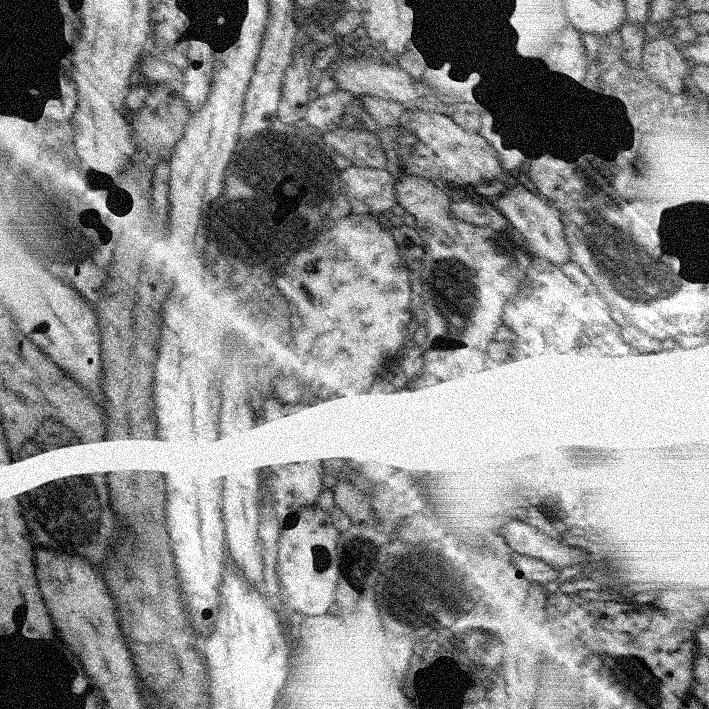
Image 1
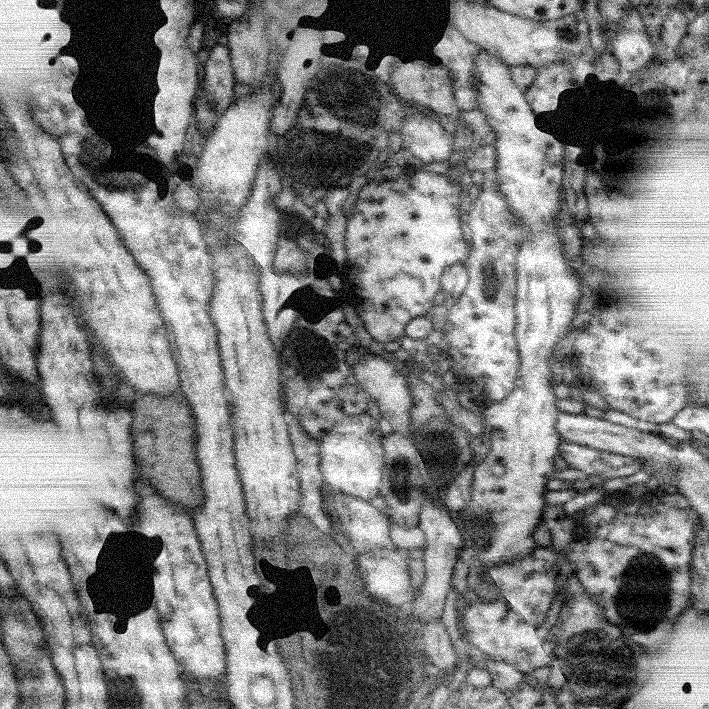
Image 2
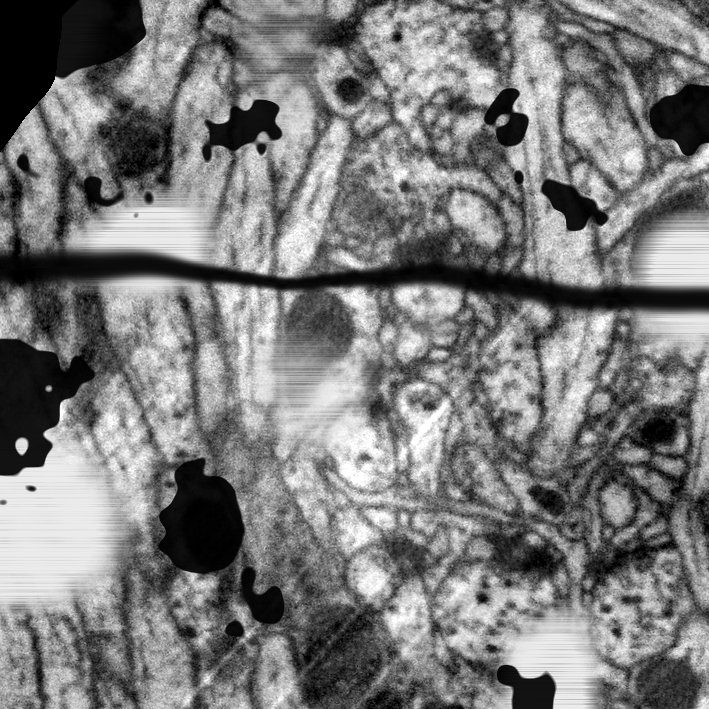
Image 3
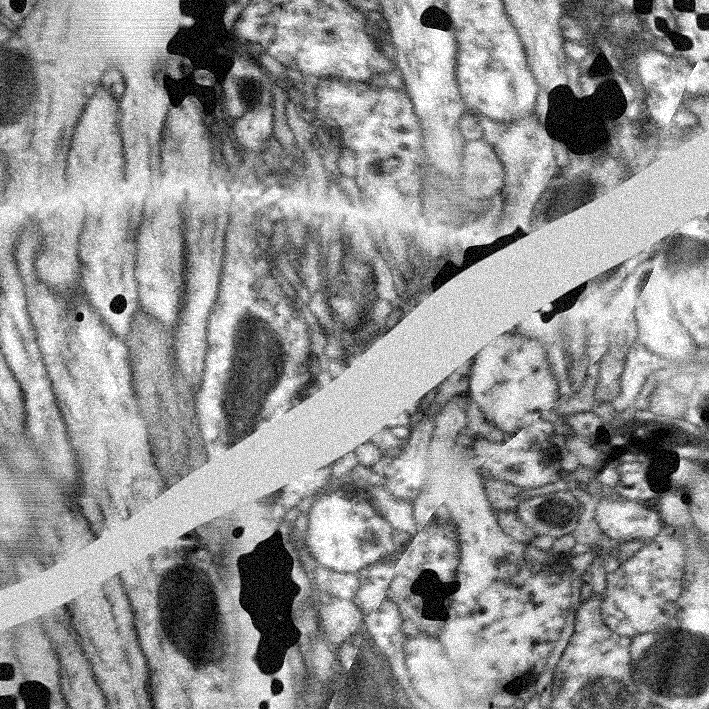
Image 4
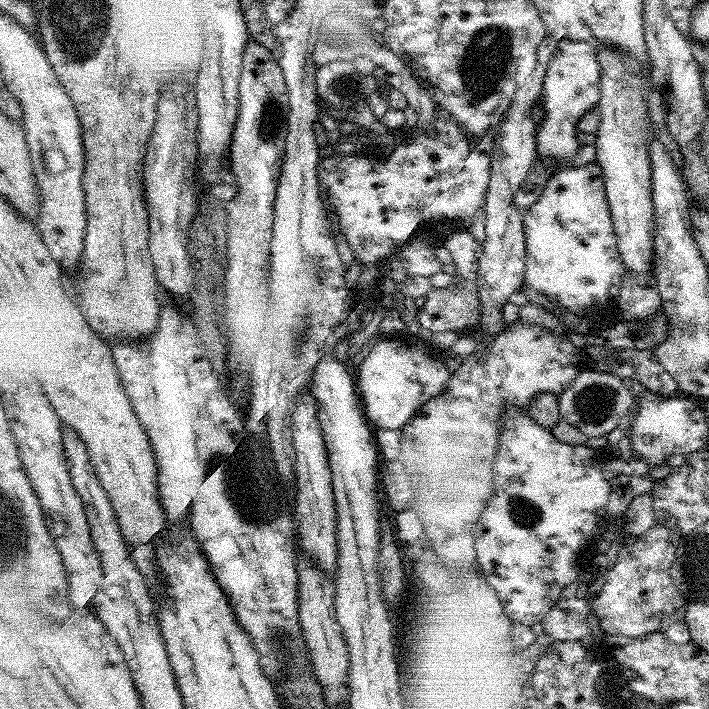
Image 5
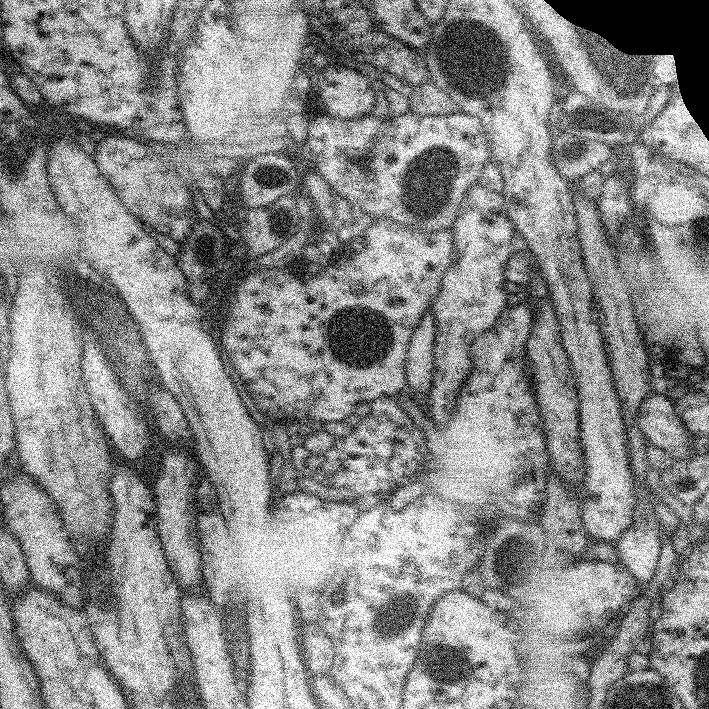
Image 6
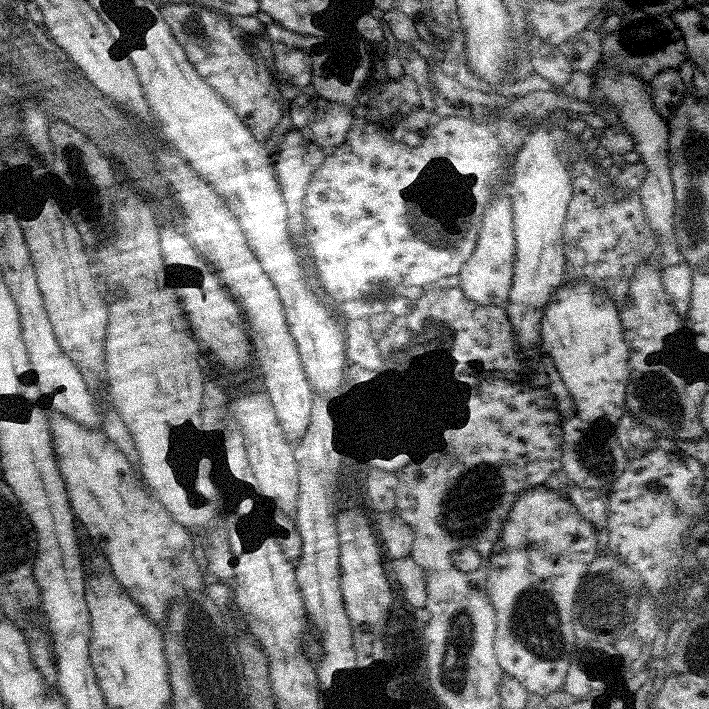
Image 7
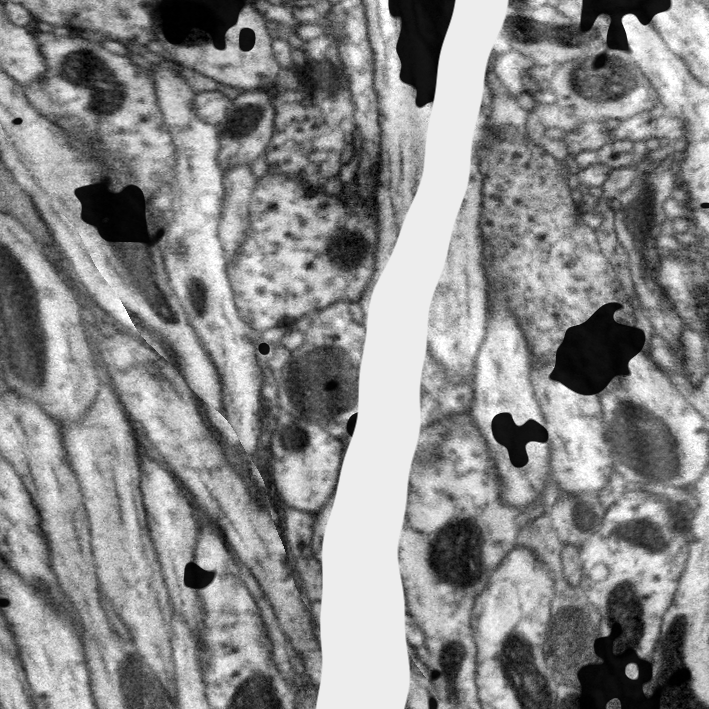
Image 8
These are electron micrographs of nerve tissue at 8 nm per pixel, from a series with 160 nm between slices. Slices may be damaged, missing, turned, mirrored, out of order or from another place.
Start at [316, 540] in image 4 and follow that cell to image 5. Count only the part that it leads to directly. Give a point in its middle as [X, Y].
[403, 373]

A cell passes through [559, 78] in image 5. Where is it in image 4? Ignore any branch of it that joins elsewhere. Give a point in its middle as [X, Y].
[483, 173]

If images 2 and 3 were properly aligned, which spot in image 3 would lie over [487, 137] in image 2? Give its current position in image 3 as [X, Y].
[529, 205]

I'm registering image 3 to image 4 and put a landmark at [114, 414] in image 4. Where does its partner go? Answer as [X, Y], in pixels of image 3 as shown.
[167, 366]

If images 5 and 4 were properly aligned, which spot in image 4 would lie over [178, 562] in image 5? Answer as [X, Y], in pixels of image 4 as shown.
[117, 698]

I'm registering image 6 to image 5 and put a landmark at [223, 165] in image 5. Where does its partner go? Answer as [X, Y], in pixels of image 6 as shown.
[162, 293]

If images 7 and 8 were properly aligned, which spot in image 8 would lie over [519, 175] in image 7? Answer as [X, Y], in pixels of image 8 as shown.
[476, 213]

